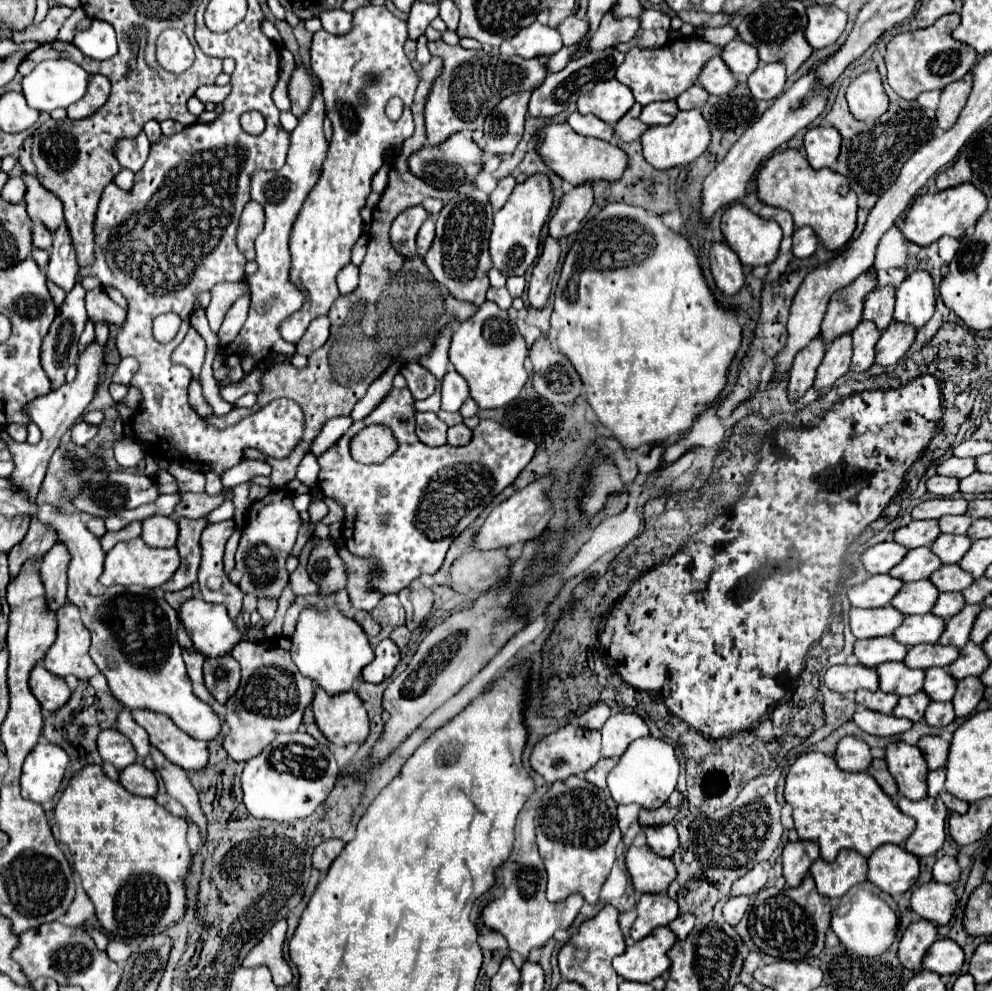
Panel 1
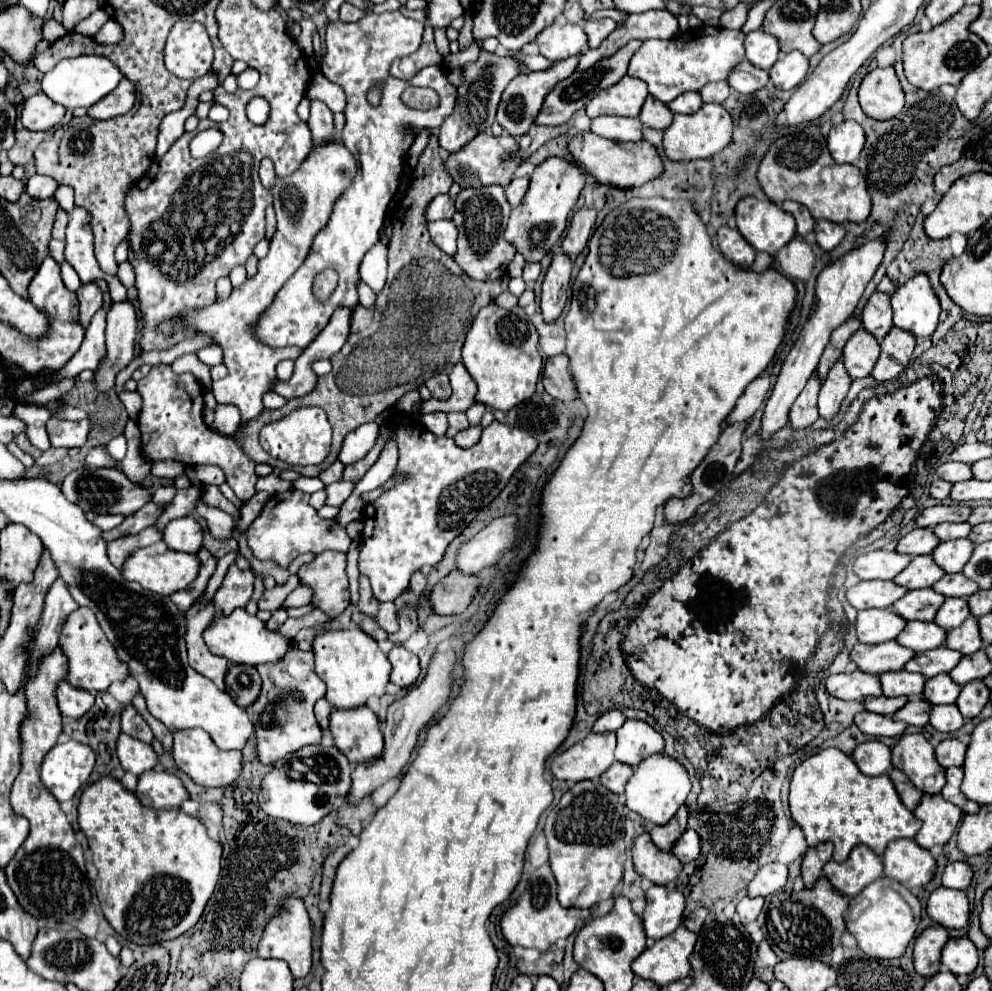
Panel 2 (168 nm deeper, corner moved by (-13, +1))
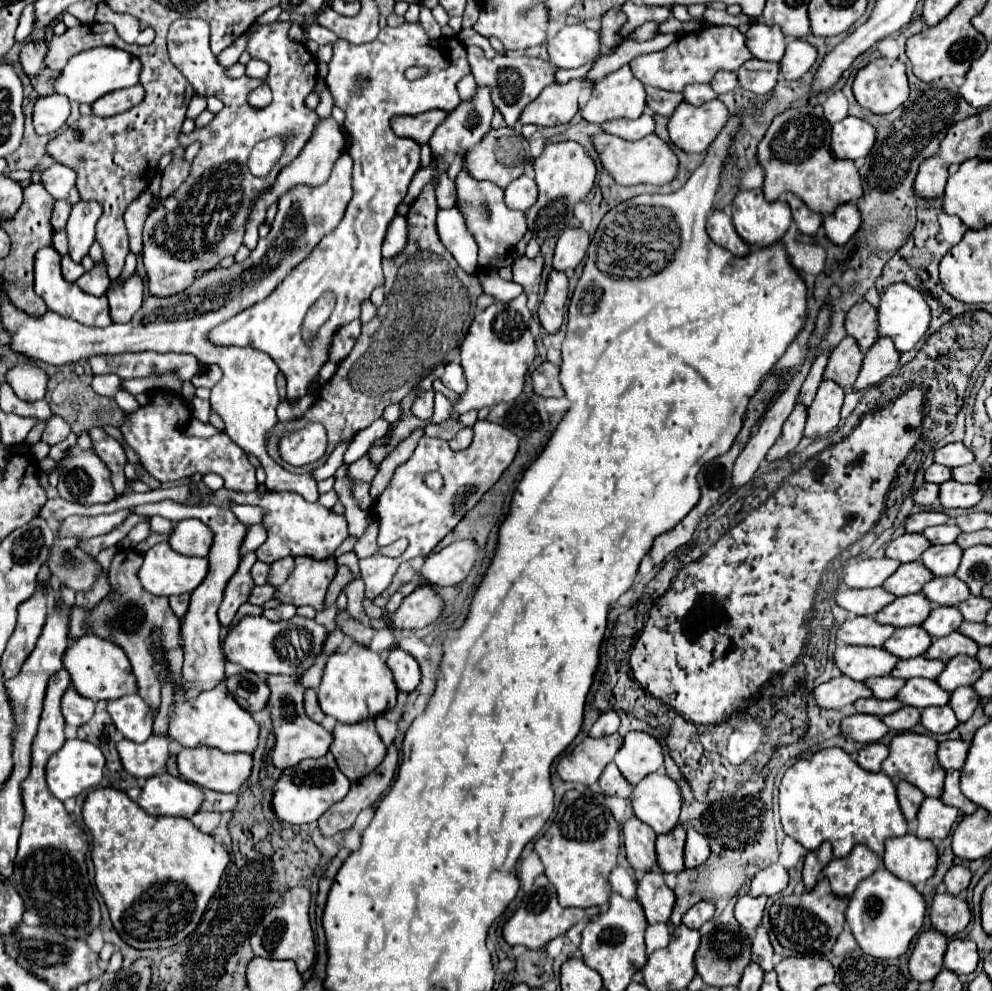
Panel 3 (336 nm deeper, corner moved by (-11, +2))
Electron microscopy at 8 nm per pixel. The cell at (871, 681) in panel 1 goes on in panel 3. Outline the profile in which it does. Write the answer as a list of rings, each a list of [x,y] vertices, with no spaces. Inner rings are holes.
[[[839,675],[827,683],[815,687],[813,697],[819,707],[841,709],[849,703],[855,703],[861,697],[871,697],[873,691],[863,681],[853,681],[847,675]]]

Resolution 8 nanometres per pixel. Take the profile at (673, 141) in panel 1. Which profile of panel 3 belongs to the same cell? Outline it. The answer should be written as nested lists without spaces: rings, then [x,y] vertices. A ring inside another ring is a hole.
[[[707,101],[703,107],[681,103],[669,119],[669,139],[685,153],[703,153],[717,139],[729,117],[727,107],[719,101]]]

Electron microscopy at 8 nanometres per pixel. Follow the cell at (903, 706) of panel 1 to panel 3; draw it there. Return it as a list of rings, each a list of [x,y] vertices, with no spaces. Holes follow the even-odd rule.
[[[903,705],[899,711],[887,715],[887,717],[881,717],[881,721],[893,729],[893,731],[909,731],[911,727],[915,727],[921,719],[921,709],[917,707],[909,707],[909,705]]]

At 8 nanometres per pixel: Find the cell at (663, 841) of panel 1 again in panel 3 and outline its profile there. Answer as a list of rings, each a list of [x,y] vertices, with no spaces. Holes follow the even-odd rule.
[[[695,829],[687,831],[687,841],[685,841],[685,867],[697,867],[705,863],[709,857],[709,845],[707,839],[697,833]]]

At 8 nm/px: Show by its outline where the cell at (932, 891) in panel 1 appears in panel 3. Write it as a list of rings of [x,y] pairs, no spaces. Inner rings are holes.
[[[943,893],[943,895],[935,895],[929,917],[933,927],[949,937],[949,935],[961,933],[969,925],[971,911],[961,897]]]

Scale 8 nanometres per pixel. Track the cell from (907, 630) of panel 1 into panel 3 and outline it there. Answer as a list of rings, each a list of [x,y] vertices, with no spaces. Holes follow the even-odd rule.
[[[915,625],[915,627],[895,629],[895,633],[887,639],[887,643],[883,647],[889,653],[897,655],[899,659],[909,659],[909,657],[923,655],[929,649],[931,641],[933,639],[929,637],[929,633],[925,633],[921,625]]]

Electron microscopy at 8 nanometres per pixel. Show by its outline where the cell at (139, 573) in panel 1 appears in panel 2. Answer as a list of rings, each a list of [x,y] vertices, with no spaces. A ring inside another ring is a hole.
[[[161,540],[161,542],[155,542],[153,546],[135,550],[127,558],[127,562],[123,566],[123,578],[133,580],[133,582],[139,582],[145,590],[151,590],[155,594],[171,596],[173,592],[183,590],[185,586],[189,586],[197,578],[199,568],[201,568],[201,562],[199,562],[197,556],[191,556],[191,554],[185,554],[185,552],[173,552]]]

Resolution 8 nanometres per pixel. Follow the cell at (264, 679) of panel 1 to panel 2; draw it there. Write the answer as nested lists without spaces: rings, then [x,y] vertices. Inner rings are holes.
[[[291,650],[281,662],[257,666],[263,688],[253,710],[253,724],[257,734],[257,752],[263,764],[275,764],[287,754],[295,754],[301,746],[321,744],[321,728],[313,716],[313,704],[325,696],[325,682],[313,670],[313,654]]]

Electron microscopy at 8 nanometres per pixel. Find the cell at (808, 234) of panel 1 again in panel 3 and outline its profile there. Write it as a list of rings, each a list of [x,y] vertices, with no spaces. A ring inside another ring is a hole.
[[[841,205],[835,209],[835,213],[831,213],[823,219],[823,229],[825,229],[825,235],[831,243],[843,245],[859,229],[859,223],[861,223],[861,215],[859,215],[857,207],[855,205]]]

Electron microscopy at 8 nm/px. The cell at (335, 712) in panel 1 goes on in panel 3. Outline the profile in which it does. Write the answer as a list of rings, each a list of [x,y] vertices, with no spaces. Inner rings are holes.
[[[359,721],[357,725],[337,723],[333,729],[331,753],[351,781],[371,773],[383,761],[385,751],[387,747],[373,721]]]

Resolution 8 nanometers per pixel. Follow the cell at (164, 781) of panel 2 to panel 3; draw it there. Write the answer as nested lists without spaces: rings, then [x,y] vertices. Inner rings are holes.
[[[159,773],[147,779],[137,799],[139,807],[149,815],[191,817],[203,801],[203,791],[195,783]]]

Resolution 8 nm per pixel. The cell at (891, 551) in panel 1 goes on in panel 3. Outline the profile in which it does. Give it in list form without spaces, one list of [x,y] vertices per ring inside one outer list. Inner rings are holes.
[[[881,557],[881,559],[853,559],[845,565],[845,583],[853,589],[877,587],[899,567],[899,561]]]

